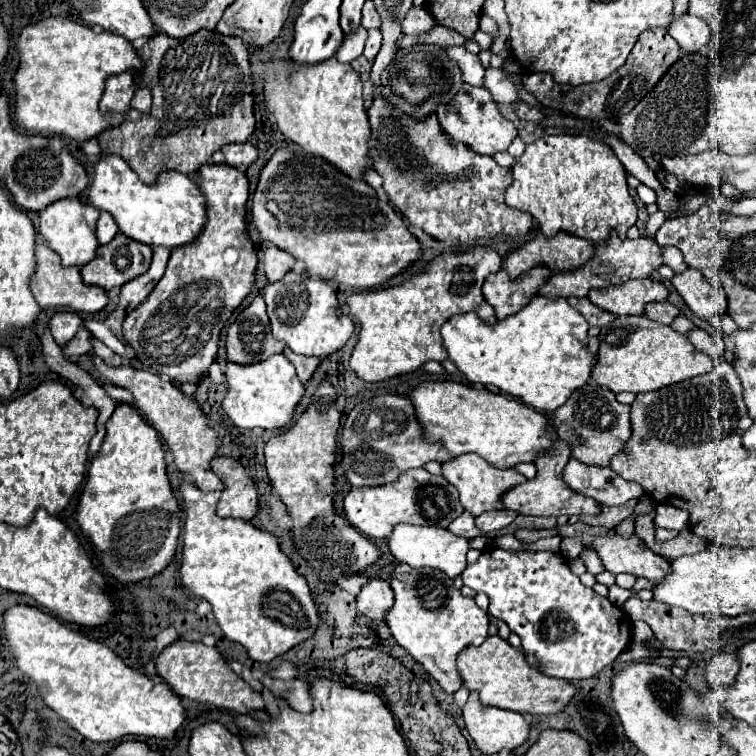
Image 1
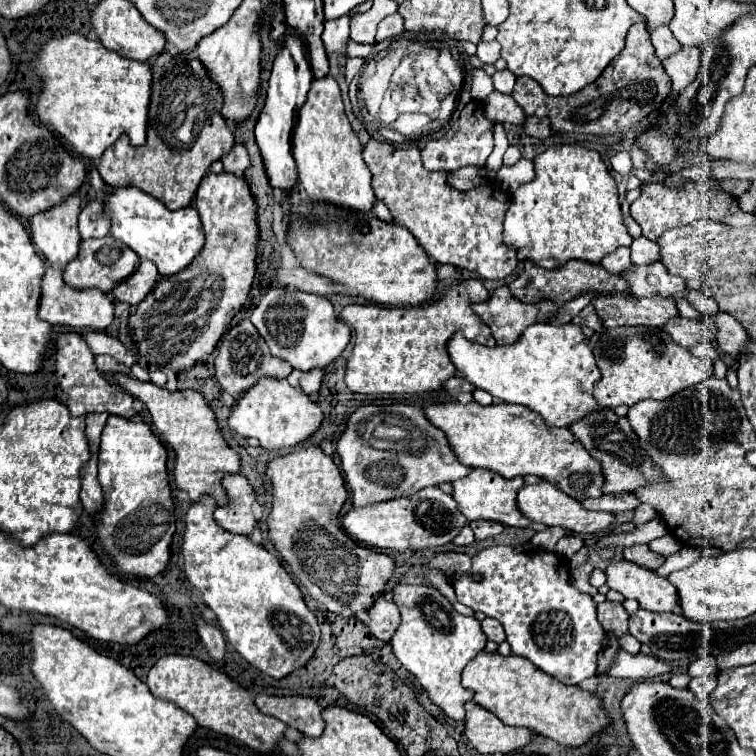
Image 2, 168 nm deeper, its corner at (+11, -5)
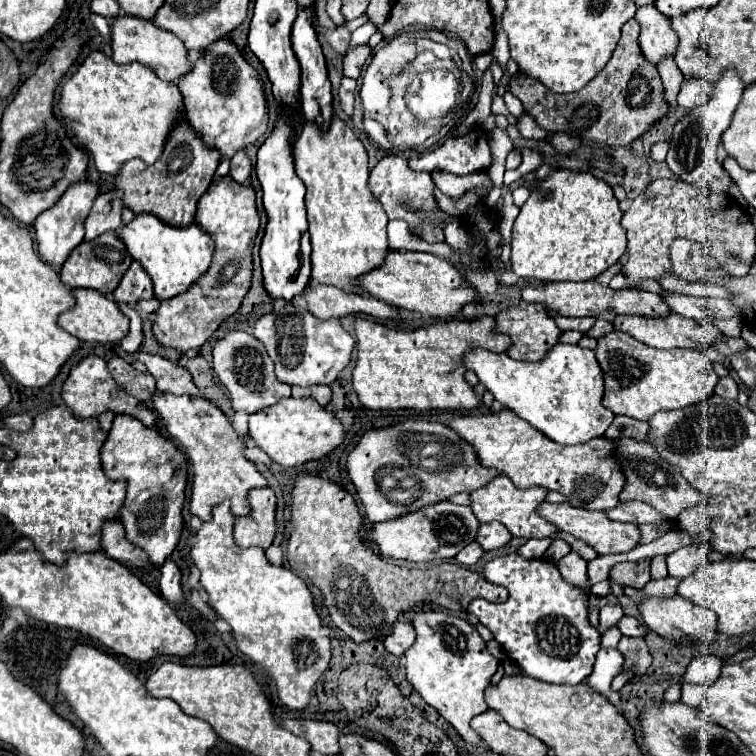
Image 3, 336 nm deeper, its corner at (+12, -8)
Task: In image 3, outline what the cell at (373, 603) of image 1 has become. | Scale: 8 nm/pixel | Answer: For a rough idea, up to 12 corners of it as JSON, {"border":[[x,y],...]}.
{"border":[[396,622],[394,632],[384,640],[390,654],[402,656],[416,640],[406,622]]}

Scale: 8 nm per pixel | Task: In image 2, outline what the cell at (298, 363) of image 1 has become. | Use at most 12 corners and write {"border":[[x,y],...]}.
{"border":[[323,369],[289,373],[287,381],[307,395],[319,391]]}

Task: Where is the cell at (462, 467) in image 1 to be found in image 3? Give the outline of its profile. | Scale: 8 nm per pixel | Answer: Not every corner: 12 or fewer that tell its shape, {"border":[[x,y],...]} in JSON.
{"border":[[498,476],[474,490],[480,522],[512,536],[554,538],[558,528],[536,508],[548,490],[516,488]]}

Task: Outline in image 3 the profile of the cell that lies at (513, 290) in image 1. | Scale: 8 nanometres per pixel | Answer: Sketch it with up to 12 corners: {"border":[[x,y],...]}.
{"border":[[540,304],[496,316],[514,346],[508,356],[536,362],[562,330]]}

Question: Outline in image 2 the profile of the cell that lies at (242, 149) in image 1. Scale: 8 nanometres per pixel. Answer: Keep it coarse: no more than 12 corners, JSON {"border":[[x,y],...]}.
{"border":[[235,145],[221,157],[223,169],[243,175],[249,155],[243,145]]}

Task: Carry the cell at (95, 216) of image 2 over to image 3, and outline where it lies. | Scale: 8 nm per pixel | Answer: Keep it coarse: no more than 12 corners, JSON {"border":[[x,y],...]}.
{"border":[[104,192],[84,222],[86,240],[122,226],[122,200]]}

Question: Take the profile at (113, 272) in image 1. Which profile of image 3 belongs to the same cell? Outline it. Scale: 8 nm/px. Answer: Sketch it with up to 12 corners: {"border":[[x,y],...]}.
{"border":[[114,232],[80,242],[60,270],[68,288],[116,290],[132,256]]}

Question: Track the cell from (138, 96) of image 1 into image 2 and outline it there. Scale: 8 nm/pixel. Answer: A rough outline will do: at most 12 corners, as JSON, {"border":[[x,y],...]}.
{"border":[[79,33],[29,71],[45,127],[97,161],[145,143],[151,65]]}

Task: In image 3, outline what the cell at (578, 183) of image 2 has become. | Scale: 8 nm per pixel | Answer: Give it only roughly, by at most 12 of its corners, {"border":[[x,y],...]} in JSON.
{"border":[[556,170],[514,222],[512,270],[586,282],[628,240],[592,174]]}

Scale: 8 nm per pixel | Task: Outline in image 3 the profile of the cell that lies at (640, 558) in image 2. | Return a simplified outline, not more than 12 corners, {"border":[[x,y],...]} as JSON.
{"border":[[650,560],[620,562],[608,578],[620,586],[644,588]]}

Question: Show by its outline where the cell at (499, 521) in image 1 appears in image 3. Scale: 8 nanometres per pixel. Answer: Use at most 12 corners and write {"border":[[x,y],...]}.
{"border":[[500,522],[482,524],[476,540],[488,552],[506,546],[512,534]]}

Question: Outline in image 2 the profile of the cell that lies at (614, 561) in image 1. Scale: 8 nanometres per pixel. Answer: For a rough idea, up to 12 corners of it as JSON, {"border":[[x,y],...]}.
{"border":[[613,561],[607,585],[649,611],[677,611],[675,587],[655,571]]}

